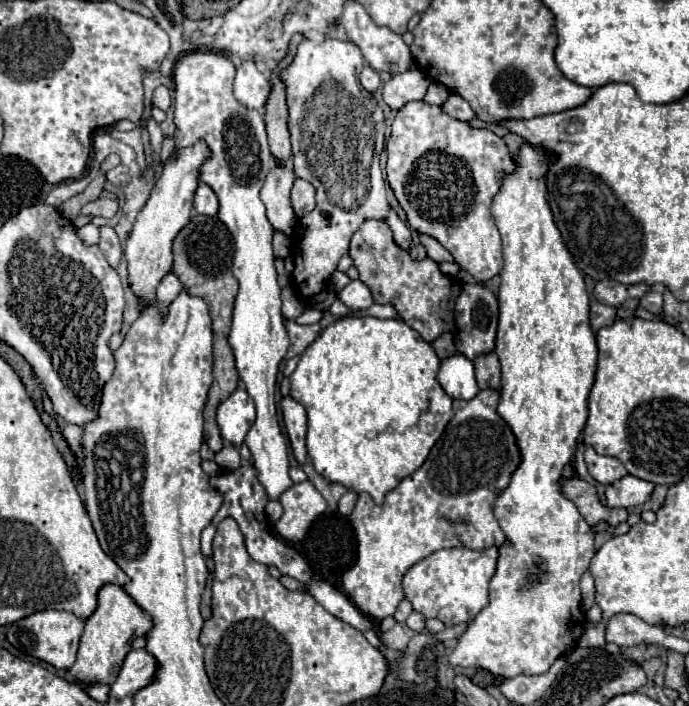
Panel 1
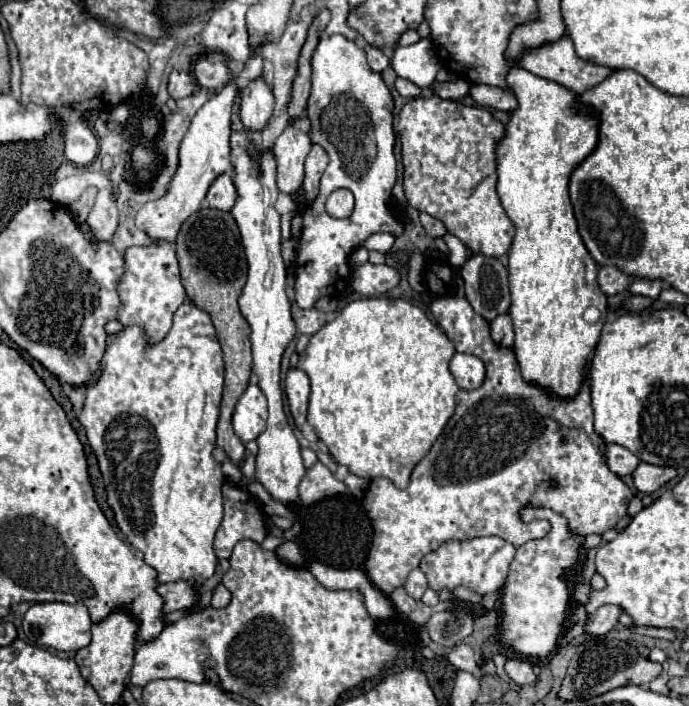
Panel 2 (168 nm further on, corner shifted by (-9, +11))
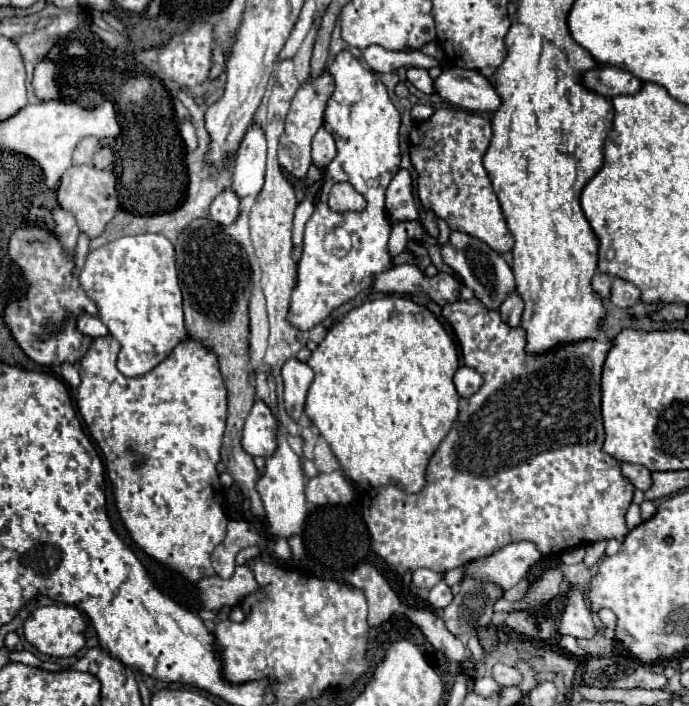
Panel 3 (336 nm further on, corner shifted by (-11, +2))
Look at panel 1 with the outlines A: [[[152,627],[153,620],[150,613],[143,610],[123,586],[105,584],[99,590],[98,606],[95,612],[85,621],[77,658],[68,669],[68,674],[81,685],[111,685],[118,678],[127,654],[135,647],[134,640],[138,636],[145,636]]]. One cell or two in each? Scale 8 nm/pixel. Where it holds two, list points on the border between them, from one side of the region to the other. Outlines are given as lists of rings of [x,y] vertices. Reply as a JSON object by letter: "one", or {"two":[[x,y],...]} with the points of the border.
{"A":"one"}

